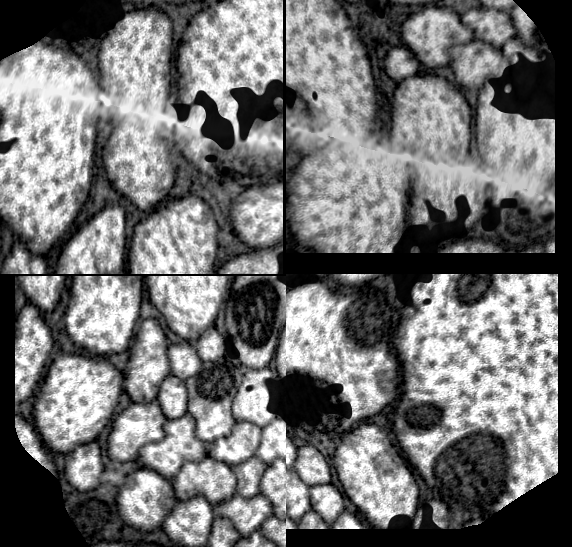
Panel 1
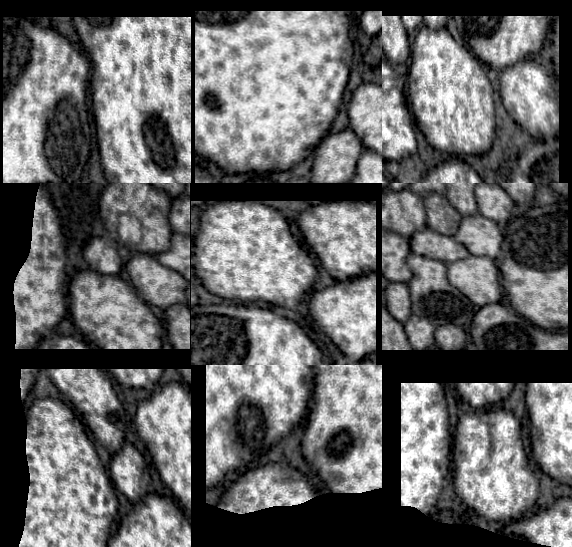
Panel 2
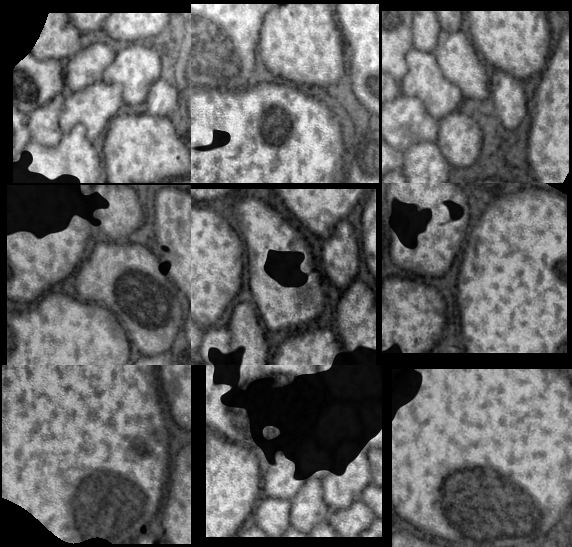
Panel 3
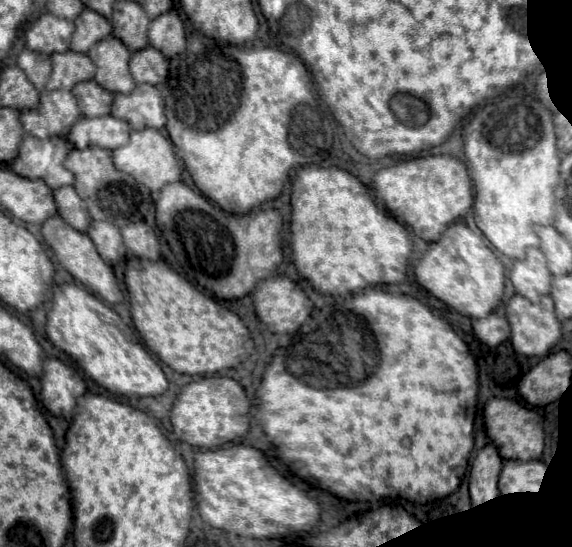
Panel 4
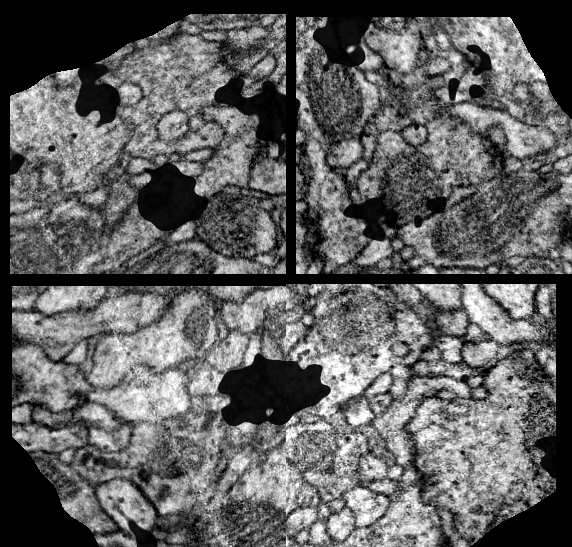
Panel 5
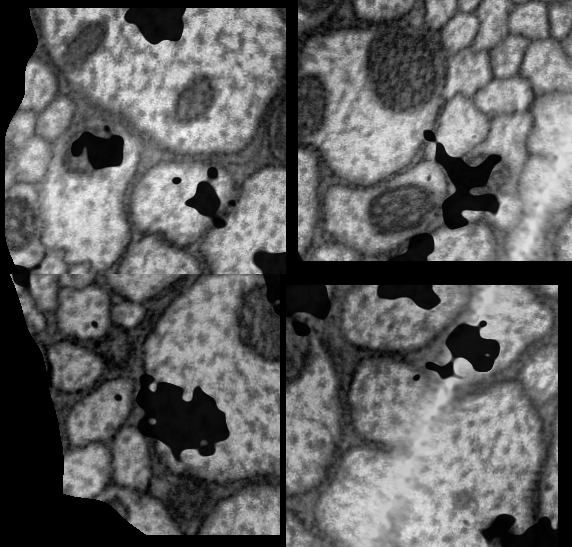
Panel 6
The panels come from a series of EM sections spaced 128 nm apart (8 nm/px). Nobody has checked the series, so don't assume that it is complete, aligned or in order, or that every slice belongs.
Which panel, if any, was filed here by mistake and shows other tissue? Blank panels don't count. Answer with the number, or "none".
5

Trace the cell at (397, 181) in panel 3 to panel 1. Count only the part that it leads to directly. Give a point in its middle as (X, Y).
(224, 536)

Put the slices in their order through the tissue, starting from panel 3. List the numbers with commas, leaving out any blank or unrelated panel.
3, 1, 4, 6, 2

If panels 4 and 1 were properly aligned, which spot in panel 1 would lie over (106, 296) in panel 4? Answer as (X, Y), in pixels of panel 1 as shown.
(146, 328)

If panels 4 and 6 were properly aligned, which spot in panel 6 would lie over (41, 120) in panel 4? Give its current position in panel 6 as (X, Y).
(563, 76)

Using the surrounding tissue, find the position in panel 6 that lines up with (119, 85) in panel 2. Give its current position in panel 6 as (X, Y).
(252, 60)

